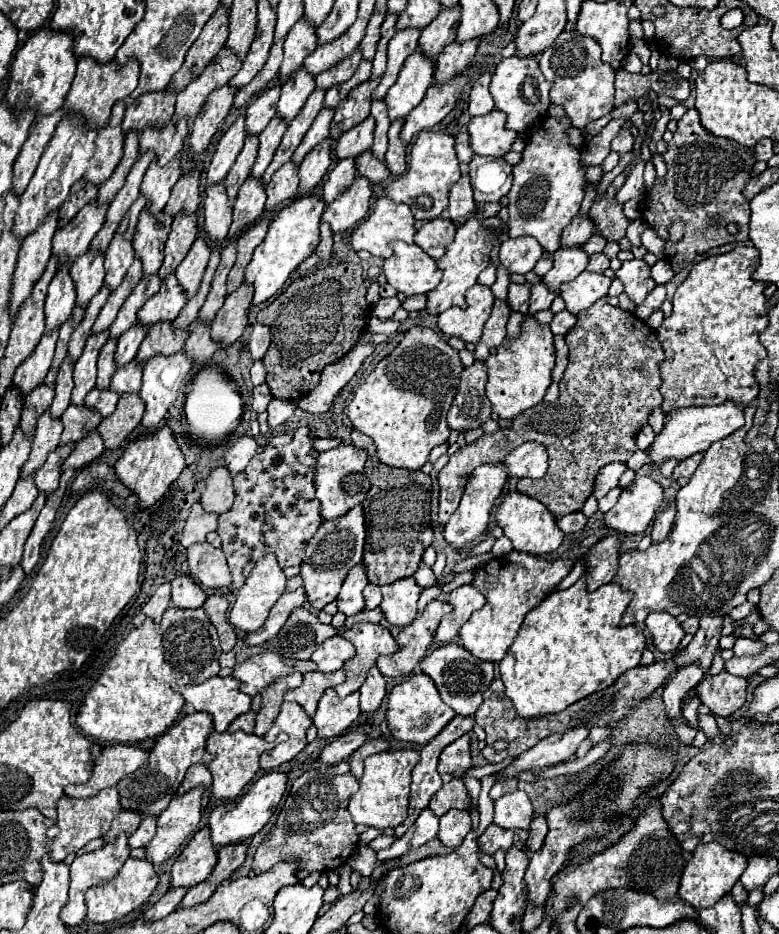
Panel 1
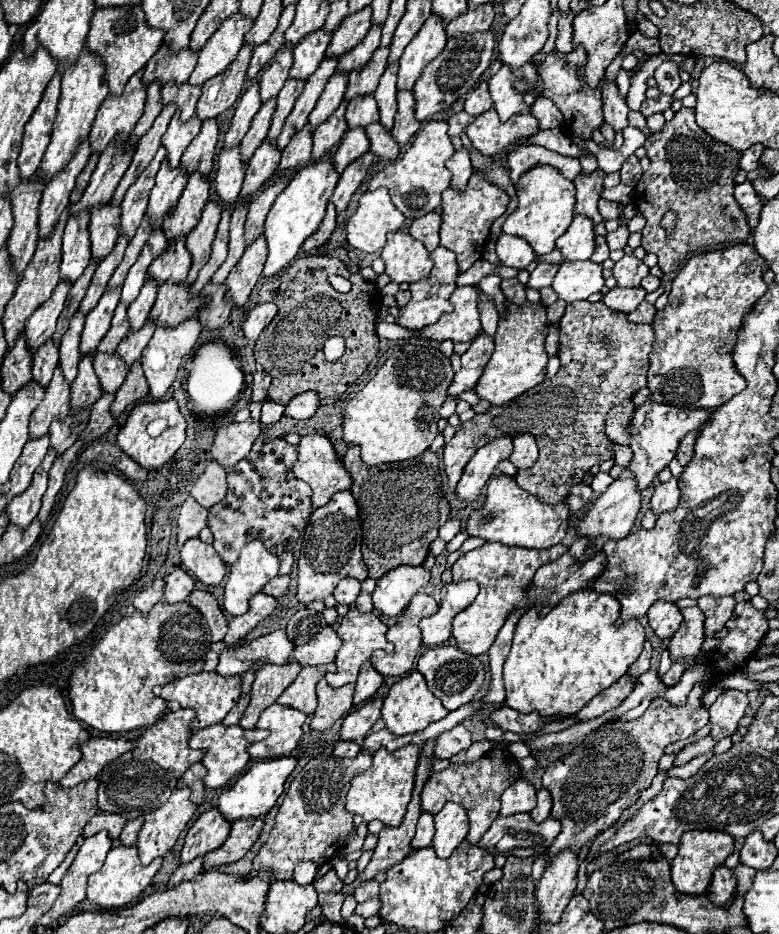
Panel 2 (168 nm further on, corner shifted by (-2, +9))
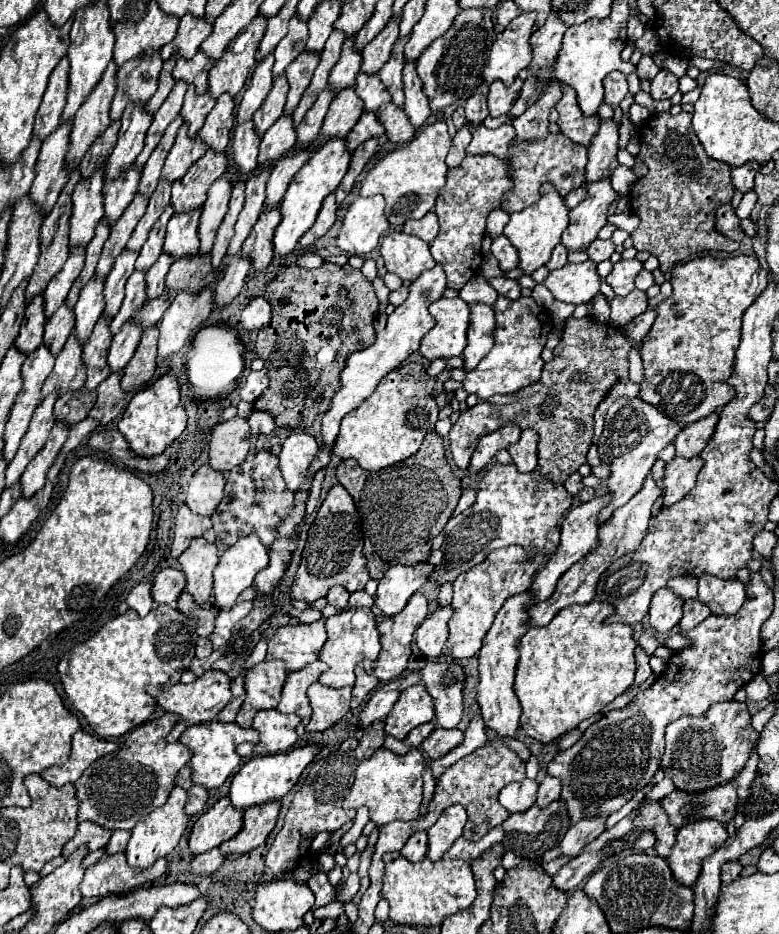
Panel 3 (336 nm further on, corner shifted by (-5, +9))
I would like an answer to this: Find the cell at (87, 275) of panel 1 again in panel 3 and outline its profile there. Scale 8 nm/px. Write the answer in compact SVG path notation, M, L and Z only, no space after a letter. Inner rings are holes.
M131 168L121 176L121 180L113 180L103 186L103 204L105 204L105 220L109 226L113 226L125 208L131 204L131 200L137 194L137 180L141 178L141 172Z

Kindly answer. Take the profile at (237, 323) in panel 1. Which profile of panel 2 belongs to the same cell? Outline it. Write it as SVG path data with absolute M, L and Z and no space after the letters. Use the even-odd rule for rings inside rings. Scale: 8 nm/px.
M258 236L258 240L254 240L254 244L250 244L244 250L242 258L238 260L234 270L230 270L230 276L226 278L228 300L230 302L234 302L238 306L246 304L252 288L256 286L256 282L262 274L266 254L268 254L268 248L266 248L266 238L264 236Z

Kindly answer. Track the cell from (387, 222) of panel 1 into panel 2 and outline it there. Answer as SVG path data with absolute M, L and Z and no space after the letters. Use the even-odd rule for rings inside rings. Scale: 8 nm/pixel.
M386 188L362 194L356 212L346 224L346 242L354 250L378 252L388 232L400 230L404 216L394 208Z

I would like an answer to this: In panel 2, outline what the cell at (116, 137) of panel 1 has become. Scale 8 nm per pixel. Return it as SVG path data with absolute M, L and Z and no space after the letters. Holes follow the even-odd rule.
M136 72L122 96L106 96L102 102L102 108L98 110L98 116L90 130L90 144L94 152L106 150L110 140L118 138L120 142L126 142L126 136L134 130L134 124L142 116L146 102L146 86L142 84L142 72Z

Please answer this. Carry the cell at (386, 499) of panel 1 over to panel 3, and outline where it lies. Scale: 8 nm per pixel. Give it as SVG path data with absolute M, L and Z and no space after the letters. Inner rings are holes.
M429 432L419 452L395 468L389 468L387 478L361 478L363 470L357 460L349 458L337 466L337 480L355 500L355 506L363 520L367 570L371 578L381 580L385 570L395 564L415 566L427 562L431 552L431 540L441 534L447 520L451 518L459 498L459 478L453 476L447 460L443 440Z

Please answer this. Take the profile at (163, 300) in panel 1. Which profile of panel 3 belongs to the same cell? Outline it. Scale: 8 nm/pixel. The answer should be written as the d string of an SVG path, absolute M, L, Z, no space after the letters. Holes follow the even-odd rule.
M201 210L171 216L163 246L165 254L173 256L175 260L181 260L181 258L191 258L199 252L199 238L197 238L199 214Z

